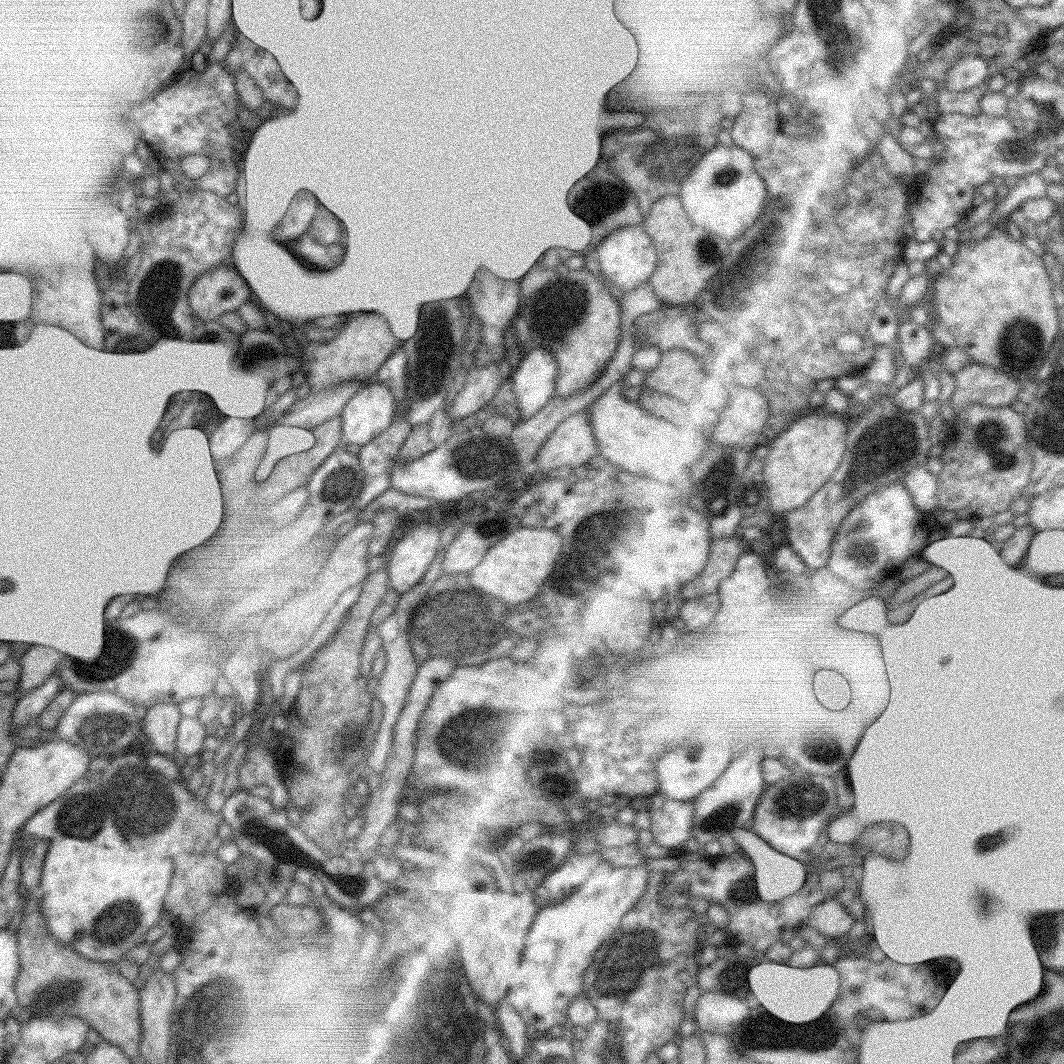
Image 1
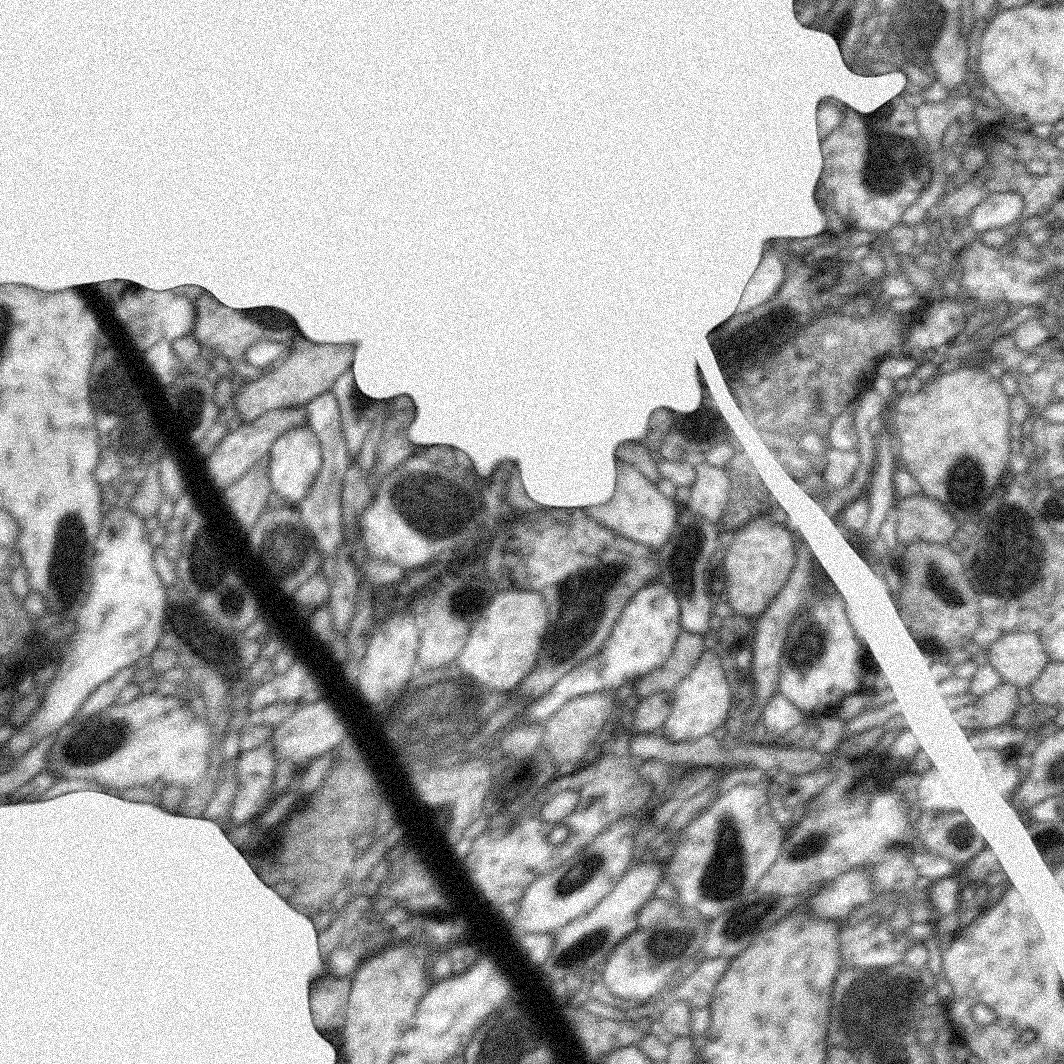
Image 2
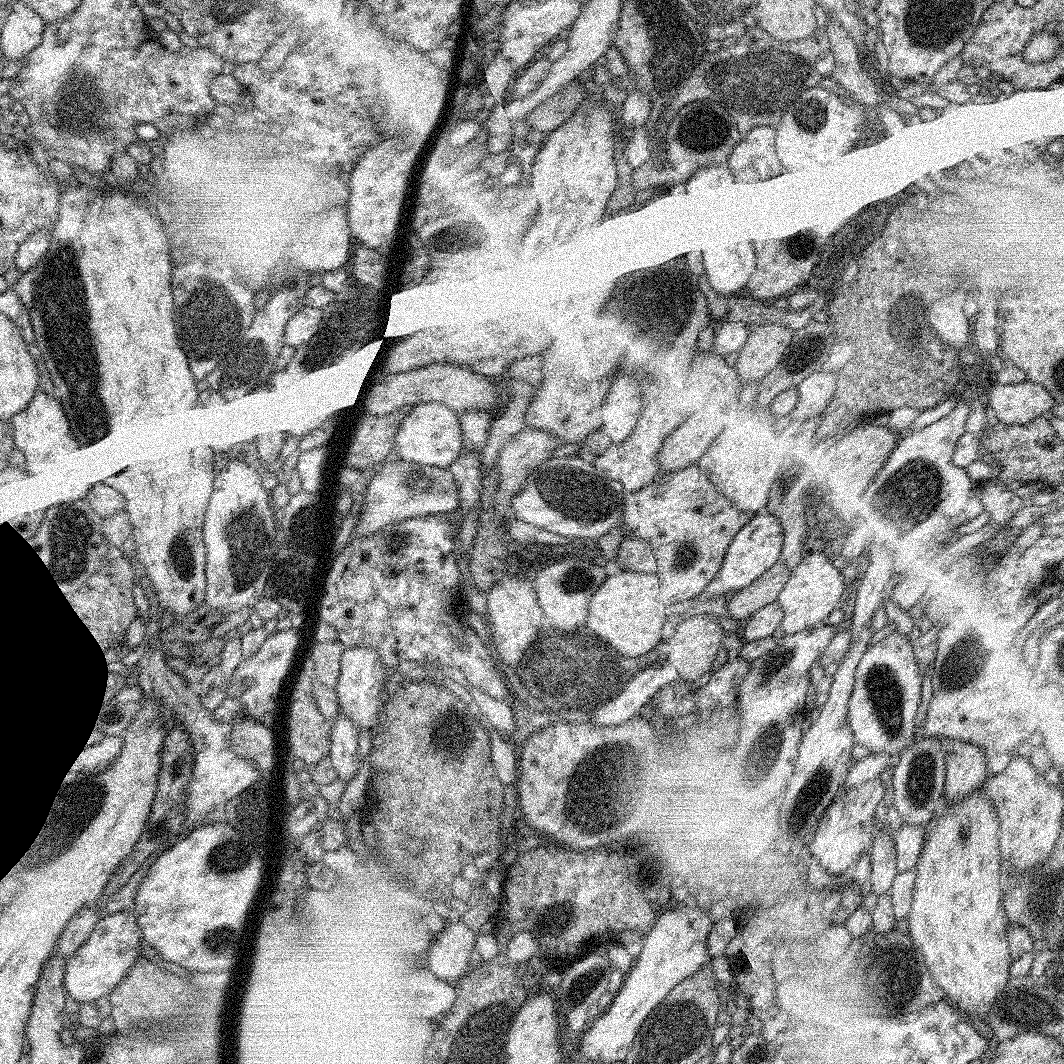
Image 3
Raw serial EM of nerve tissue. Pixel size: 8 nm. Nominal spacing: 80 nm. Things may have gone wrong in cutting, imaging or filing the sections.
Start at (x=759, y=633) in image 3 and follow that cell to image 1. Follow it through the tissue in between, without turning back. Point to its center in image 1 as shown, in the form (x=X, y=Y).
(x=696, y=614)

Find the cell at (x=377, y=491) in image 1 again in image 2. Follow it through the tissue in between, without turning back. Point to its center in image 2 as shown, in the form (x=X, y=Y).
(x=321, y=512)

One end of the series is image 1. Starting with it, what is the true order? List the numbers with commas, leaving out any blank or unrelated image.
1, 2, 3

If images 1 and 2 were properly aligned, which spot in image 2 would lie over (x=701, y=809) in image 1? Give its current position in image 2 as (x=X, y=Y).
(x=552, y=945)

